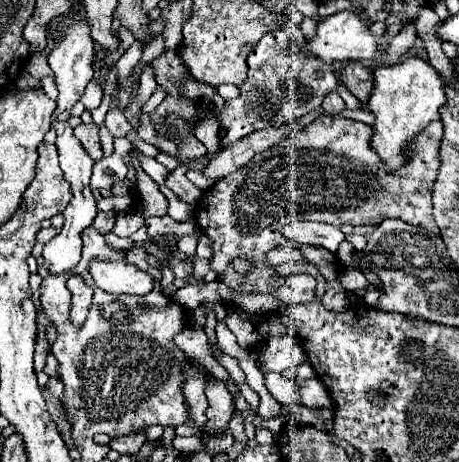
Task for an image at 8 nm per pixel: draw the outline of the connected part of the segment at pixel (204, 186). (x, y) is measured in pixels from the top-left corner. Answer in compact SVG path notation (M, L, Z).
M190 170L187 172L187 178L201 191L208 190L208 188L212 188L217 181L212 179L208 179L204 176L202 171L198 170Z

